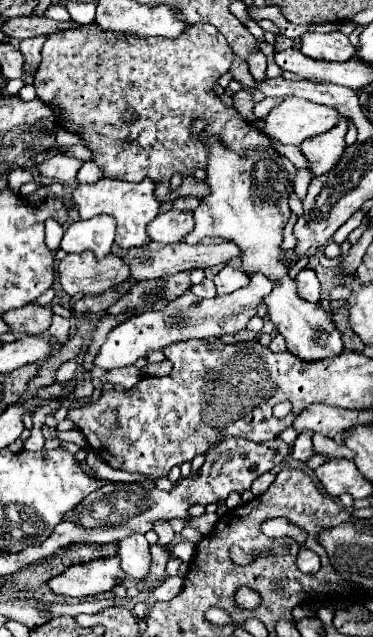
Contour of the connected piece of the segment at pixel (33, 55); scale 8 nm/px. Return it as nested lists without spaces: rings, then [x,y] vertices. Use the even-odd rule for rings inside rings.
[[[36,36],[36,38],[28,38],[28,40],[20,42],[20,52],[24,54],[28,76],[34,76],[40,66],[40,50],[42,50],[44,40],[46,40],[46,36]]]

